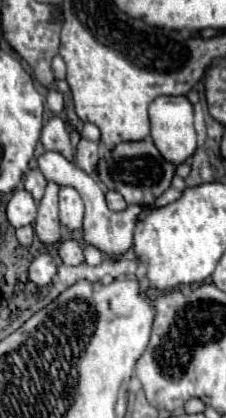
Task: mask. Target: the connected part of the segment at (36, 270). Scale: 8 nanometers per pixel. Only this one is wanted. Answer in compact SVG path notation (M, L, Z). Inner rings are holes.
M39 254L29 266L29 280L35 282L37 286L47 286L51 284L55 272L57 272L57 264L53 262L51 254Z

